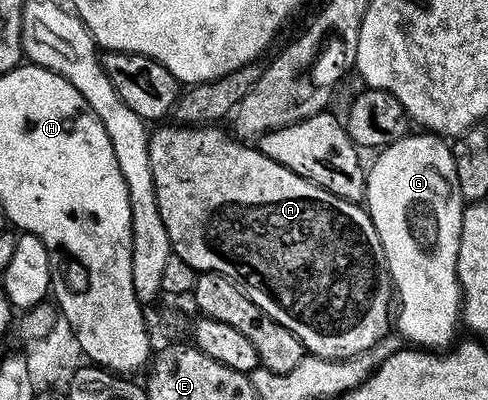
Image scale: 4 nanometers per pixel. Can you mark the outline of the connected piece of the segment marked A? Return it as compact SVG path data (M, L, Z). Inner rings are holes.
M158 125L151 130L148 161L152 161L152 181L156 181L156 201L160 205L160 217L164 221L164 229L168 229L173 254L177 258L179 255L188 266L195 267L195 272L220 275L245 289L244 294L256 305L260 305L260 309L264 309L264 313L268 313L272 321L284 325L284 329L292 332L311 356L343 360L371 351L392 327L392 284L390 274L386 272L386 258L382 252L380 237L376 233L376 225L372 225L370 212L365 206L336 197L320 185L292 173L292 169L284 169L284 165L269 159L257 146L247 145L229 134L226 136L221 131L221 126L162 126L166 125Z

